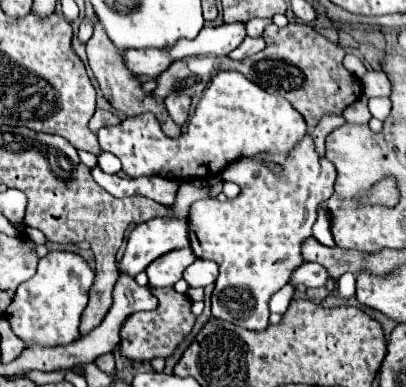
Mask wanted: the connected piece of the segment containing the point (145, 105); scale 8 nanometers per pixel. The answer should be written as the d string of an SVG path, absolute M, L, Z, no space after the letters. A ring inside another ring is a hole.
M97 21L97 23L95 23L95 33L93 33L93 37L87 41L87 57L89 57L89 65L91 65L91 69L93 69L93 75L95 75L97 81L99 81L99 87L101 87L105 99L111 103L113 109L125 113L127 117L139 115L141 111L151 111L151 113L159 119L163 131L165 131L169 137L179 137L179 135L181 135L181 127L169 117L169 113L167 113L167 109L165 109L165 105L163 105L161 101L157 101L155 97L143 93L137 75L135 75L135 73L129 73L129 69L125 69L125 59L123 59L123 55L125 55L125 51L117 49L117 47L109 41L107 33L103 31L101 23Z

